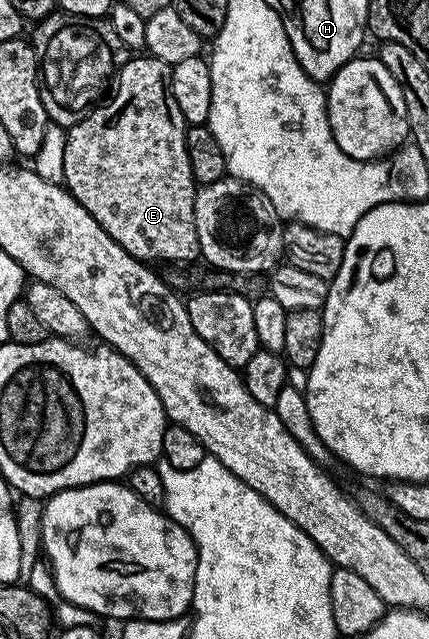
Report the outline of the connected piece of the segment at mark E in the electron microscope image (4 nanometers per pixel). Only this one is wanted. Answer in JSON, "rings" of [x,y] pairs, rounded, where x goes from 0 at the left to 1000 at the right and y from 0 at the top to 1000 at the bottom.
{"rings":[[[345,86],[303,88],[270,119],[268,138],[252,156],[228,163],[212,175],[198,178],[177,196],[159,197],[154,235],[147,247],[149,294],[159,296],[161,304],[212,335],[221,349],[231,349],[231,355],[240,355],[240,362],[249,362],[249,368],[259,368],[259,374],[268,374],[268,380],[277,380],[277,387],[287,387],[287,393],[303,396],[319,408],[340,412],[359,412],[357,408],[450,412],[431,408],[462,407],[469,402],[464,368],[455,362],[455,305],[464,291],[445,274],[445,255],[436,249],[434,200],[417,166],[408,163],[408,149],[399,149],[399,103]]]}

